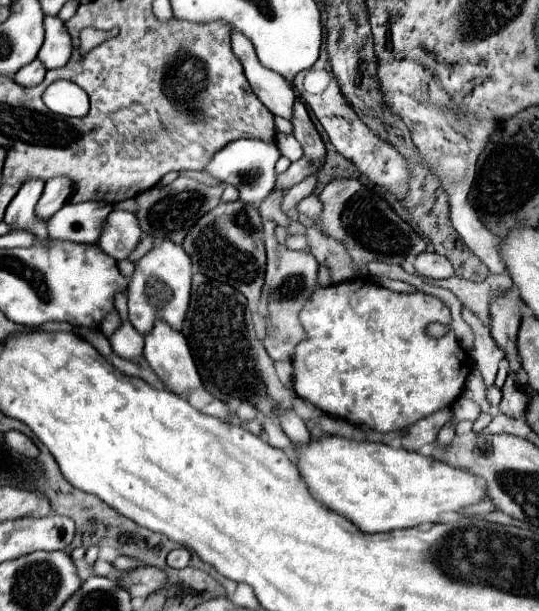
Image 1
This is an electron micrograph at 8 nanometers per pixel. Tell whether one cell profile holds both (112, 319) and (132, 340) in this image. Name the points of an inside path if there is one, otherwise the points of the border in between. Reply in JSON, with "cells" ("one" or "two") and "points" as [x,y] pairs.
{"cells":"two","points":[[109,338],[115,332],[117,332],[119,328],[121,328],[123,322]]}

